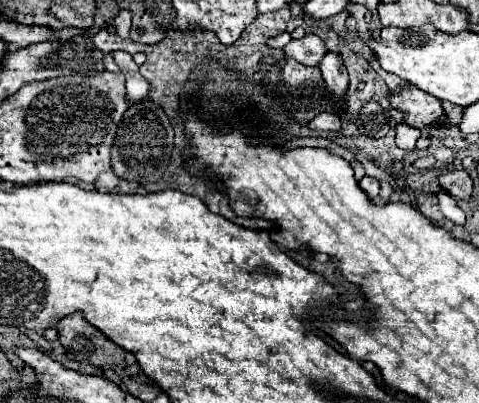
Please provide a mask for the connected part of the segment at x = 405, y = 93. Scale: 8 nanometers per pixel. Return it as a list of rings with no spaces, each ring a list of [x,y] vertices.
[[[413,85],[389,91],[387,99],[393,109],[403,113],[403,121],[415,129],[435,125],[443,117],[441,101]]]

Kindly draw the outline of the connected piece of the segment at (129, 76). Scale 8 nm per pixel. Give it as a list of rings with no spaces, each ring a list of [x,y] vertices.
[[[117,51],[117,53],[113,53],[113,59],[119,65],[121,73],[125,75],[127,95],[133,101],[145,101],[145,99],[149,99],[149,83],[141,77],[139,67],[135,65],[133,57],[129,53],[125,53],[125,51]]]

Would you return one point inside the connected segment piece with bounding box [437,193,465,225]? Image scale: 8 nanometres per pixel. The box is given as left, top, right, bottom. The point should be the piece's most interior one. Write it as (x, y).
(448, 205)

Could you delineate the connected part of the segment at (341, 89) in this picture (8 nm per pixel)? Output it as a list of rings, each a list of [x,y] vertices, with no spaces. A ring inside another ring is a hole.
[[[327,51],[325,57],[319,63],[319,69],[321,69],[321,75],[323,75],[325,85],[341,99],[341,95],[345,95],[347,93],[347,87],[349,87],[347,69],[343,65],[341,55],[339,53],[333,53],[333,51]]]

